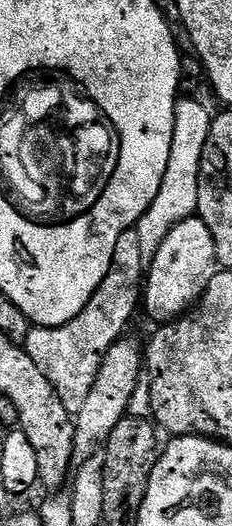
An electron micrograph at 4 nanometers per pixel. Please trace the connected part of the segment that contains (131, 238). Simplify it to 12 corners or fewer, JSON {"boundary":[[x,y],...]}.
{"boundary":[[122,232],[78,318],[22,345],[73,416],[142,302],[146,259]]}

